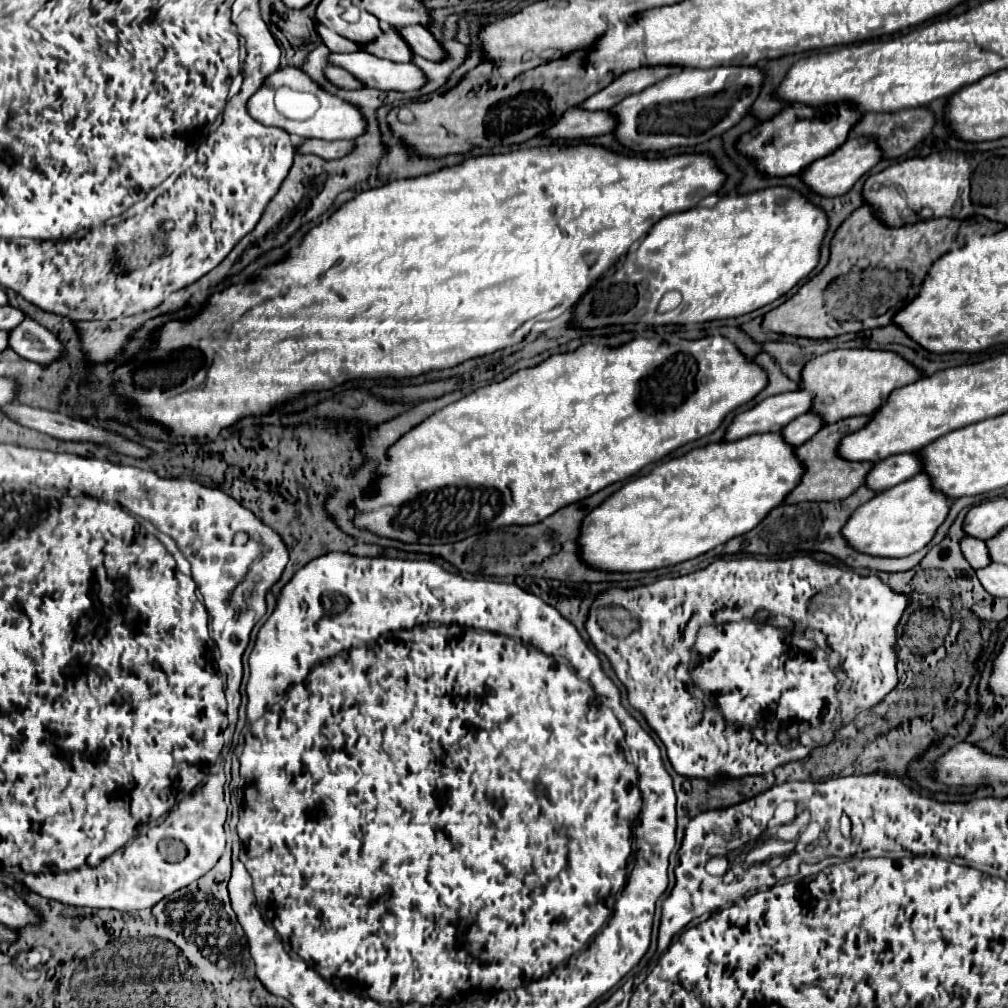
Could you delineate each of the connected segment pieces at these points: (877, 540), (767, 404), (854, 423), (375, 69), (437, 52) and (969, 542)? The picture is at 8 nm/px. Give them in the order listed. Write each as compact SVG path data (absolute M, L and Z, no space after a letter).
M917 473L909 481L877 493L875 499L857 507L843 525L841 535L857 553L871 557L907 557L923 549L933 539L937 527L945 521L947 511L947 499L943 499L939 491L931 491L927 475Z
M803 391L767 397L731 421L723 441L737 441L755 433L779 433L779 429L783 429L791 419L807 413L809 407L811 395Z
M861 417L843 419L833 425L825 425L821 431L817 431L807 443L795 447L795 455L803 465L801 483L785 497L783 503L801 503L801 501L841 501L847 495L851 495L855 489L859 489L865 483L865 475L871 469L873 463L851 463L837 457L837 445L839 441L861 427Z
M365 51L355 53L331 53L327 57L329 65L347 69L351 75L355 75L357 81L363 83L363 87L375 87L375 89L393 89L393 91L411 91L419 89L425 83L425 75L419 67L411 63L391 63L375 59L373 55L367 55Z
M409 25L409 27L395 27L395 31L405 39L405 43L411 47L415 55L425 57L429 61L441 61L445 57L445 51L441 49L439 41L433 39L433 35L425 27Z
M965 535L965 537L959 541L959 547L961 547L963 557L969 561L969 565L971 565L973 569L979 569L979 567L985 567L987 563L991 563L991 559L989 559L989 555L987 555L985 541L979 541L979 539L975 539L975 537Z

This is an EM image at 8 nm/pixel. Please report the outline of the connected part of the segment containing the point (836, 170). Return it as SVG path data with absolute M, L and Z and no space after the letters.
M847 139L837 151L833 151L827 157L821 157L819 161L811 163L803 173L801 173L801 181L813 191L819 193L821 197L837 197L847 193L855 181L859 177L863 177L871 167L875 167L879 163L879 151L875 151L875 147L871 147L871 143L863 143L863 139Z

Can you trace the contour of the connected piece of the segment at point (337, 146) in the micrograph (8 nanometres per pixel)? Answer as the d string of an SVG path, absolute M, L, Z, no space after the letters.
M303 139L297 147L295 153L313 153L323 159L337 159L347 155L351 151L353 141L321 141L321 139Z

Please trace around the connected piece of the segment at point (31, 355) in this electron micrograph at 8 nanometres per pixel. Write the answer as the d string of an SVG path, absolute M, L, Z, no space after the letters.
M25 319L9 331L9 349L39 365L49 365L61 355L59 339L33 319Z

